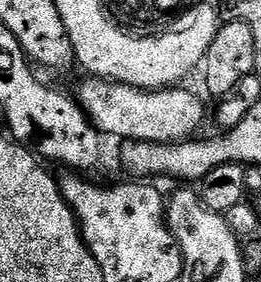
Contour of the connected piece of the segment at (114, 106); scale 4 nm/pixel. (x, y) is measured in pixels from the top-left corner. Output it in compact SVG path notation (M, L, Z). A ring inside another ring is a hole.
M85 78L77 88L75 100L98 133L118 136L118 141L139 140L143 143L175 144L194 139L205 120L205 104L185 86L162 90L132 88L114 80Z

